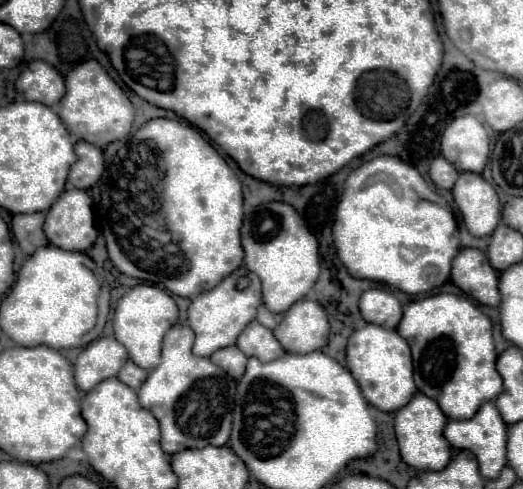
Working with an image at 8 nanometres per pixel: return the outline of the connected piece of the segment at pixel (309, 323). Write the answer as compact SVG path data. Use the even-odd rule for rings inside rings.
M302 299L292 305L280 325L274 329L274 337L288 353L312 353L328 343L330 323L326 311L310 299Z

